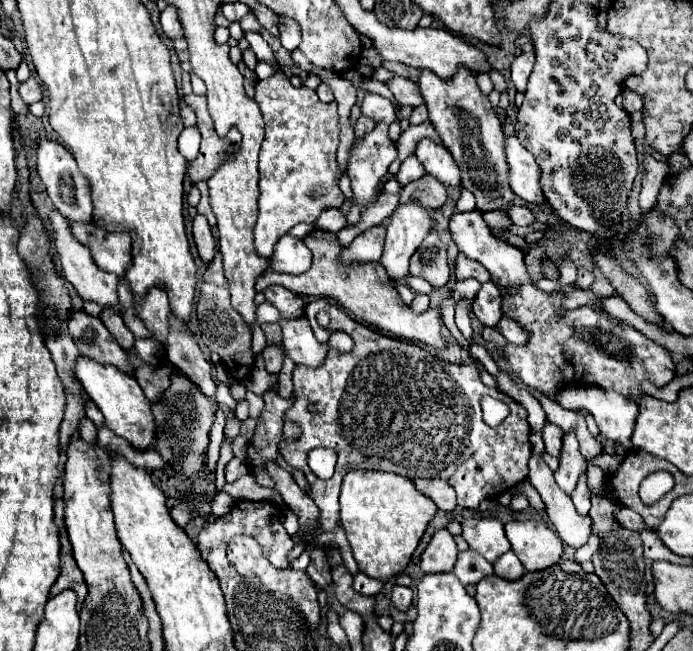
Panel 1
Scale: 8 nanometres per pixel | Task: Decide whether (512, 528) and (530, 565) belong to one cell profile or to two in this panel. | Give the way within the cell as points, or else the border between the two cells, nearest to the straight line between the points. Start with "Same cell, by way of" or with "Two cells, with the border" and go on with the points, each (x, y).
Same cell, by way of (539, 548)

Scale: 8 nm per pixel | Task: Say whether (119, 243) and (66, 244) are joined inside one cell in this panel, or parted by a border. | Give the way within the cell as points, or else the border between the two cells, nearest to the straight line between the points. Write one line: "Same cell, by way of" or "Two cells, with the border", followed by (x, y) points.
Two cells, with the border (71, 223), (74, 238), (89, 248), (97, 267), (100, 267), (104, 272), (114, 273), (119, 277)

